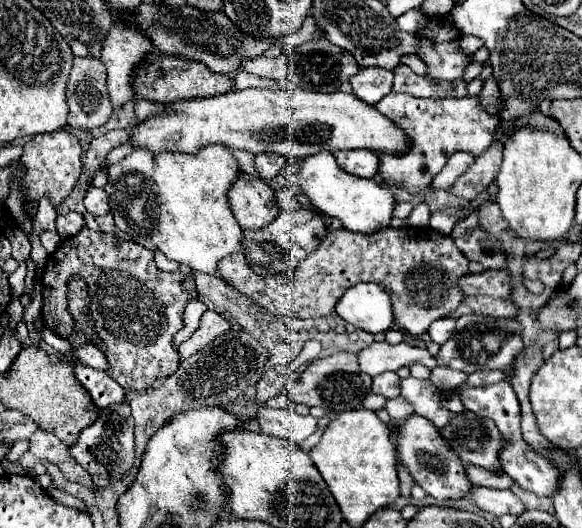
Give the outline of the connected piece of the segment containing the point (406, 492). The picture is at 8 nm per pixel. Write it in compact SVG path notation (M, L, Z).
M398 464L398 476L400 476L400 492L402 492L402 496L410 496L410 488L412 488L414 480L412 480L412 476L404 470L402 464Z

